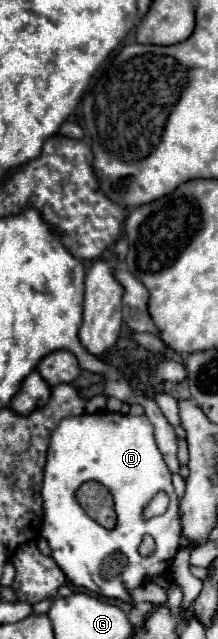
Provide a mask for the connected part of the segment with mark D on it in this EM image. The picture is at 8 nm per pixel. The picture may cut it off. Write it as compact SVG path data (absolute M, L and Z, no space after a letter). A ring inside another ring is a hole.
M83 412L79 416L63 418L51 434L41 496L41 536L47 540L51 556L59 568L63 568L65 576L75 586L87 588L89 592L131 602L127 590L141 586L149 572L167 572L179 550L179 498L171 484L171 472L155 444L153 426L145 414L131 416L115 412ZM89 480L107 486L113 494L117 510L115 530L105 530L79 506L75 496L77 486ZM157 492L167 492L169 508L163 516L153 516L147 520L143 518L143 510L149 504L151 494ZM145 534L153 536L157 544L155 554L149 558L143 558L137 552L137 546Z

